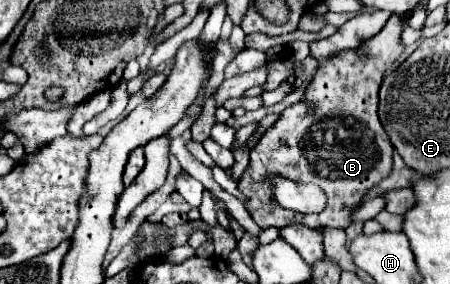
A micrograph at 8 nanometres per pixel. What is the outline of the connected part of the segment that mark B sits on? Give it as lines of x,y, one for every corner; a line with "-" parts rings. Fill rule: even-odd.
390,16
382,32
366,40
358,50
342,50
334,58
322,60
304,98
286,108
280,120
270,126
252,148
250,166
238,182
238,188
248,198
248,210
260,228
304,224
312,228
346,230
352,224
352,212
366,192
390,176
394,148
378,118
378,88
384,72
404,50
398,42
402,28
402,16
-
268,174
318,184
326,194
326,208
320,214
284,210
274,194
268,192

